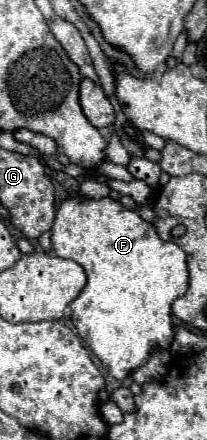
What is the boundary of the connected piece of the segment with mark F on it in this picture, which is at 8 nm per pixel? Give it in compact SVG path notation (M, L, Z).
M83 195L67 197L61 201L51 227L51 243L57 257L77 261L87 273L83 291L69 305L71 323L75 325L77 335L101 359L111 377L123 379L139 365L145 365L151 351L169 349L173 339L171 303L187 291L189 283L187 255L179 245L163 241L151 223L143 221L137 211L123 207L119 201L111 197L87 199Z

